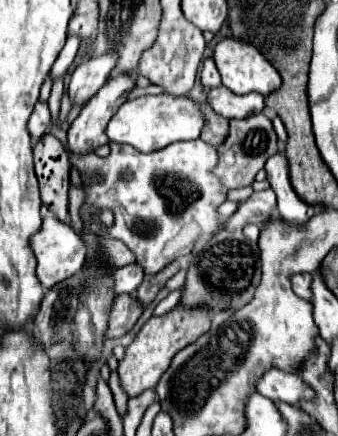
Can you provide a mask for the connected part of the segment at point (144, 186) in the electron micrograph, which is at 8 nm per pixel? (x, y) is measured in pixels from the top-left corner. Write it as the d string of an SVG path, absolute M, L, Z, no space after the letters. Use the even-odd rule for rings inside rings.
M202 139L180 141L176 145L168 145L168 149L160 149L160 151L148 153L148 155L134 151L128 145L118 145L118 143L110 143L110 149L112 149L110 155L104 159L94 153L84 155L84 157L70 155L72 165L80 171L82 179L84 179L84 191L86 191L84 205L80 207L80 219L84 223L84 227L98 233L100 237L120 239L136 255L136 263L144 269L144 273L156 275L168 263L172 263L176 257L188 255L192 251L194 241L198 241L202 235L210 235L216 231L216 225L218 225L216 209L218 209L218 205L222 205L226 201L226 193L228 193L220 185L220 181L212 175L212 167L218 163L218 153L212 145L208 145ZM88 171L100 175L102 183L90 183L86 189ZM106 209L114 213L114 223L108 227L100 221L100 213Z

